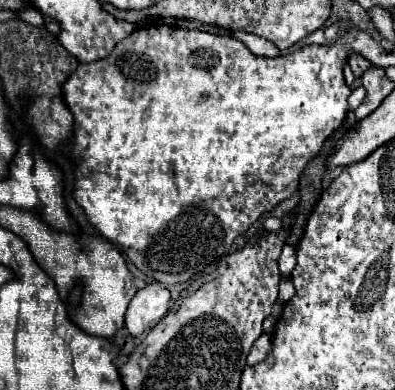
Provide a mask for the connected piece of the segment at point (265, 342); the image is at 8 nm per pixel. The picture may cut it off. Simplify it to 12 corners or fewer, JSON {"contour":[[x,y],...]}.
{"contour":[[263,333],[251,347],[247,365],[261,363],[269,353],[269,335]]}

